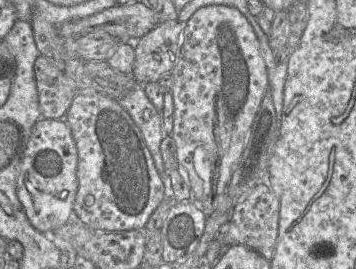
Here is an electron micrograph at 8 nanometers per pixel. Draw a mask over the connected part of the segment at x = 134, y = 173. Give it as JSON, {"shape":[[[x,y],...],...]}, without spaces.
{"shape":[[[81,93],[75,96],[69,107],[67,113],[63,118],[69,125],[73,139],[75,141],[77,152],[78,152],[78,165],[77,165],[77,179],[78,179],[78,190],[74,201],[73,212],[81,219],[82,222],[86,223],[89,227],[95,230],[102,230],[108,232],[114,231],[129,231],[136,229],[143,229],[151,216],[151,214],[160,205],[165,197],[171,197],[169,188],[159,175],[153,157],[150,150],[148,149],[141,130],[133,121],[128,112],[122,108],[117,99],[100,93]]]}

